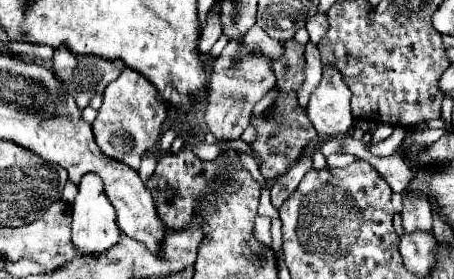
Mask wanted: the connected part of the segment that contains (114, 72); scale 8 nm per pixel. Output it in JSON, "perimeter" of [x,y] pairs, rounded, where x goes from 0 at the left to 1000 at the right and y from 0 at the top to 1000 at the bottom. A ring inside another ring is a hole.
{"perimeter":[[[143,165],[121,179],[117,258],[143,294],[170,380],[187,387],[209,337],[227,337],[231,308],[253,287],[271,244],[267,215],[229,215],[209,201],[161,201]]]}

